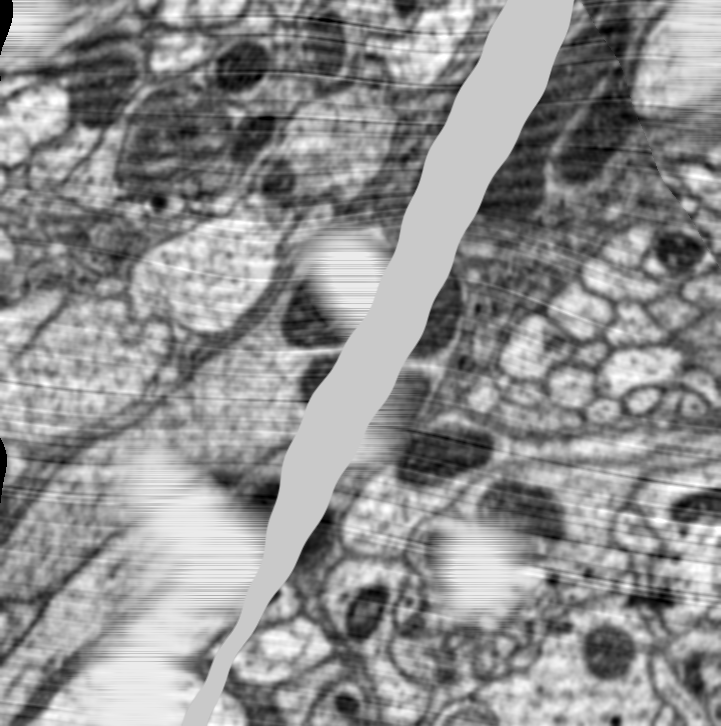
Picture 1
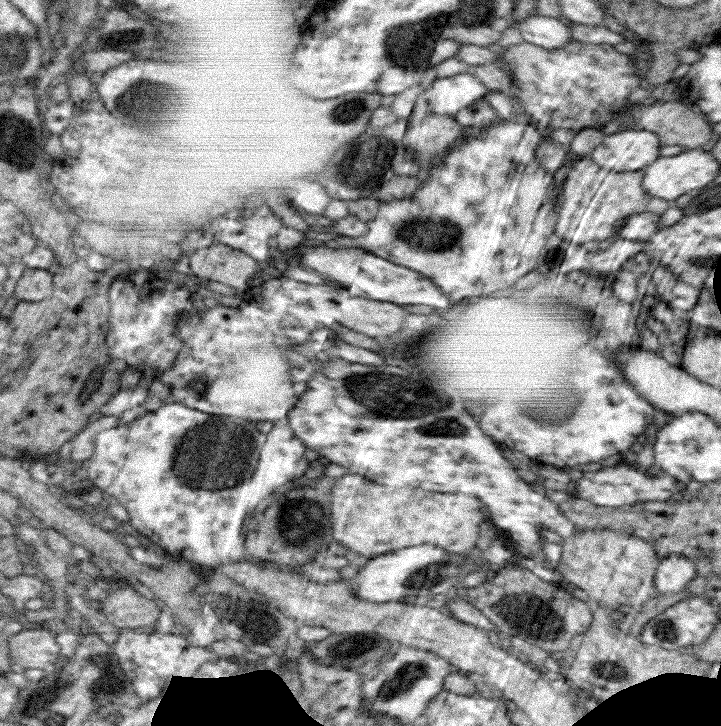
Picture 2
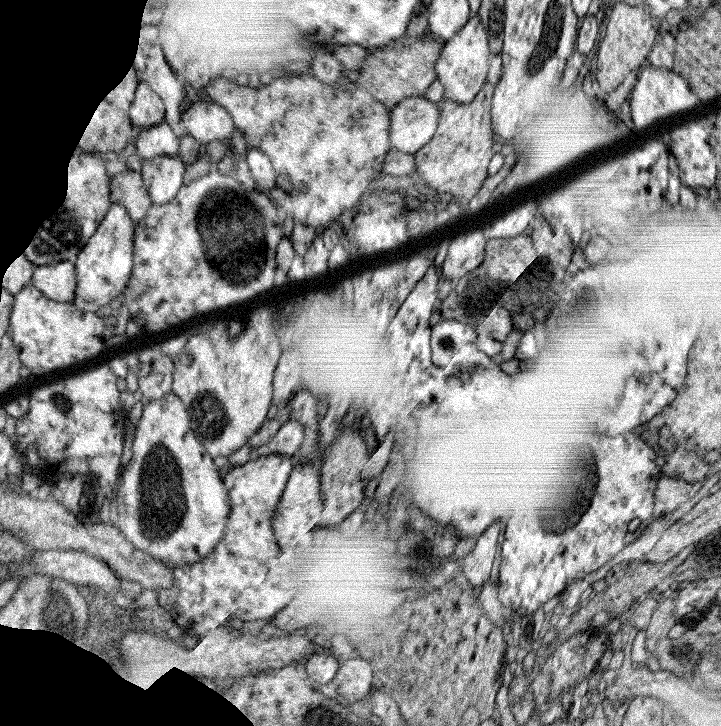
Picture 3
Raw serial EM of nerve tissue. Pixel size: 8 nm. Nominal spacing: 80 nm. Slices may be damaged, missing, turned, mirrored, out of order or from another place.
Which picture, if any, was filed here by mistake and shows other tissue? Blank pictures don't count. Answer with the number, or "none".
1

